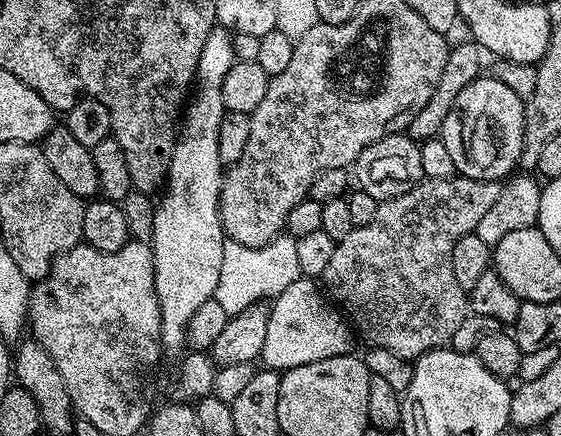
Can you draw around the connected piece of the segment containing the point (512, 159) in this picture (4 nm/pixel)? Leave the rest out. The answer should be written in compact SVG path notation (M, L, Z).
M481 75L458 93L440 138L463 178L500 181L519 166L524 149L524 105L525 100L494 75Z

